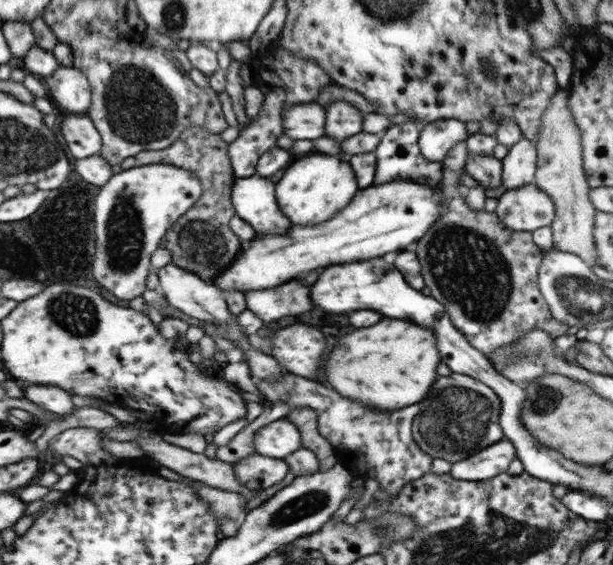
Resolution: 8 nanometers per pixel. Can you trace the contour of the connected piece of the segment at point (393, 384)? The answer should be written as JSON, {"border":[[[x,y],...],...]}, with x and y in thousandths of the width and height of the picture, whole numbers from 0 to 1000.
{"border":[[[626,563],[610,577],[577,584],[555,598],[532,637],[532,676],[551,687],[558,701],[604,715],[613,726],[653,726],[695,704],[711,674],[711,648],[718,641],[711,612],[715,600],[698,581],[662,566]]]}

